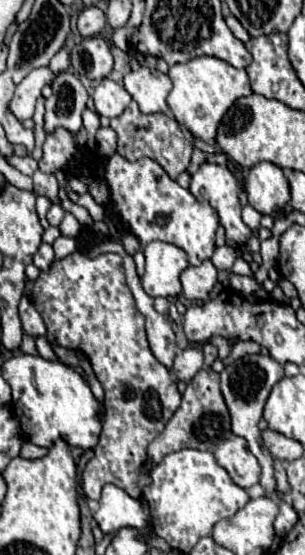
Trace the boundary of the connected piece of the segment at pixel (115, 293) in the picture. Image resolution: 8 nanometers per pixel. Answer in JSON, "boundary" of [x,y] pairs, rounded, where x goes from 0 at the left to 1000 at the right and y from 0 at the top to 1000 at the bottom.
{"boundary":[[[239,454],[207,468],[180,468],[161,486],[141,486],[134,497],[115,505],[108,548],[154,587],[154,616],[266,634],[298,652],[305,670],[344,703],[338,728],[351,732],[351,742],[338,775],[325,786],[325,800],[311,804],[311,825],[285,836],[272,850],[272,883],[285,897],[325,901],[344,872],[377,872],[403,879],[423,894],[462,897],[469,879],[489,872],[489,854],[462,858],[456,840],[482,829],[489,796],[534,778],[541,764],[587,735],[593,706],[580,703],[554,663],[515,652],[489,627],[475,602],[475,569],[443,555],[436,530],[410,508],[397,461],[331,458],[318,465],[292,465],[266,454]]]}

